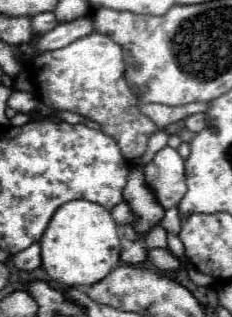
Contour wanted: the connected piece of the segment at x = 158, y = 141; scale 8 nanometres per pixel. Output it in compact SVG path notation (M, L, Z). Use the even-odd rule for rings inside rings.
M157 131L154 133L149 139L149 147L147 147L147 151L145 151L145 155L143 155L143 163L147 163L147 161L151 161L151 157L159 151L159 149L163 149L165 145L167 145L167 135L163 131Z

